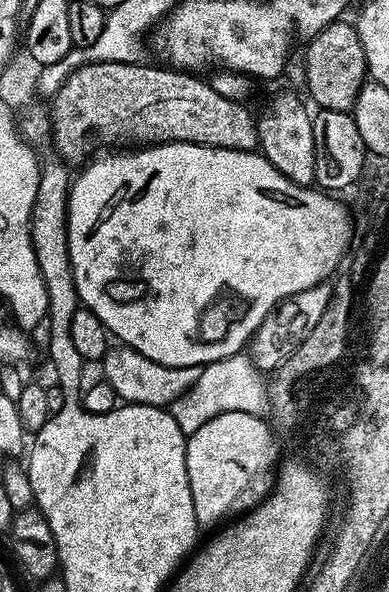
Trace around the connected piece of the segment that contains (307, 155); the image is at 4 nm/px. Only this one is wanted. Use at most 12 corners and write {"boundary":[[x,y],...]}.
{"boundary":[[296,93],[261,113],[259,152],[286,179],[311,186],[313,114]]}

